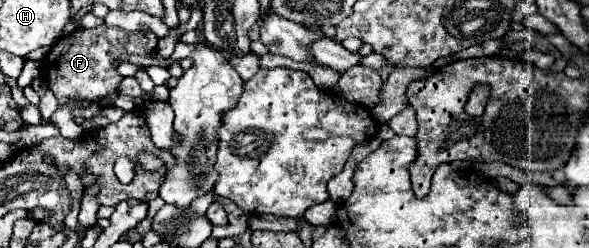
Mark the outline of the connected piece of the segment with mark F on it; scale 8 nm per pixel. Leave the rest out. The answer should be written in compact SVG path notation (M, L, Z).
M105 24L93 30L77 28L73 34L67 34L53 44L43 64L43 78L57 96L59 104L65 104L65 100L71 96L83 100L95 100L115 92L119 82L123 80L117 74L117 64L121 56L153 54L155 48L157 48L155 34L131 34L121 28L109 28Z

